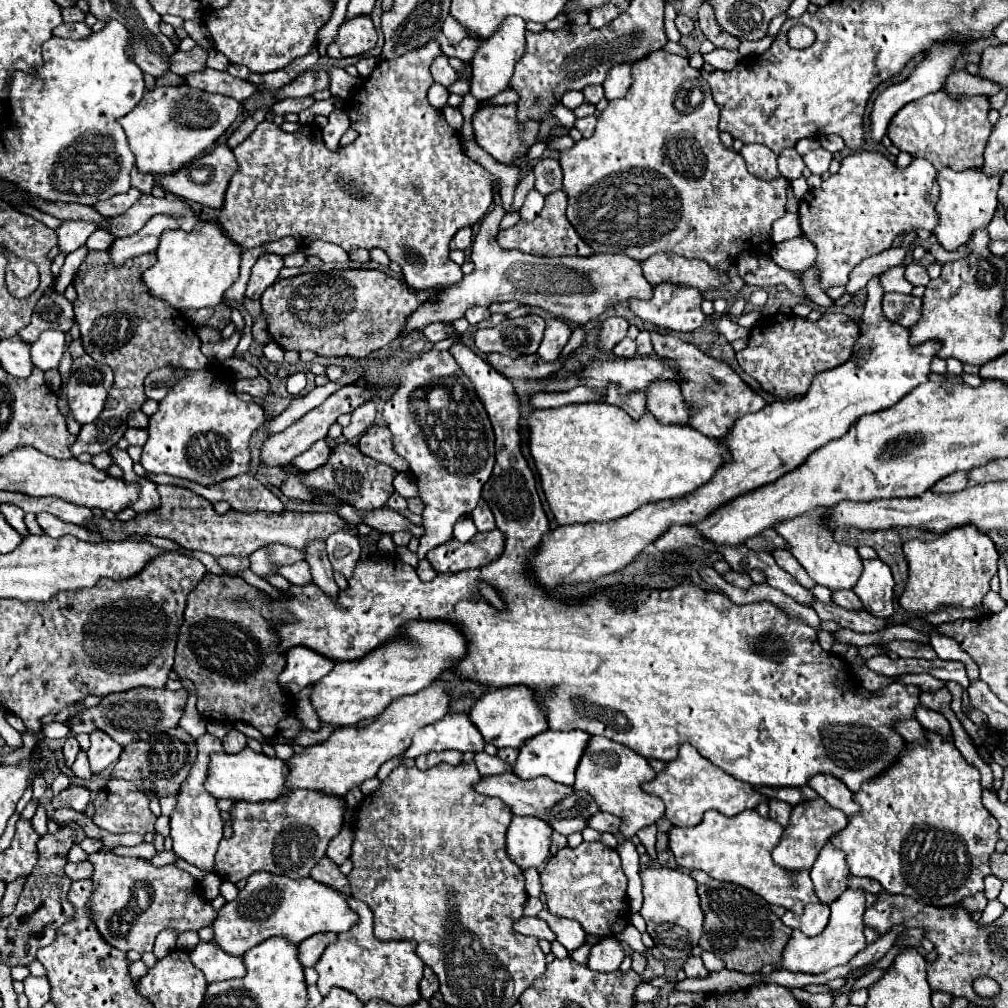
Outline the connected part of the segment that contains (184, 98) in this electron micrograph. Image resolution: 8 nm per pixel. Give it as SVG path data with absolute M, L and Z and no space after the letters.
M155 87L147 91L137 107L121 117L131 151L137 157L137 169L153 175L169 175L203 155L237 119L239 103L219 93L181 87Z

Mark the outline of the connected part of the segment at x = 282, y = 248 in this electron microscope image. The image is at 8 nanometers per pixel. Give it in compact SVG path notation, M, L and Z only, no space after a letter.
M285 237L285 239L281 239L281 241L273 241L273 243L265 243L263 245L269 253L279 253L279 255L287 255L287 253L291 253L291 251L295 251L297 249L297 243L295 243L295 239L291 239L291 237Z

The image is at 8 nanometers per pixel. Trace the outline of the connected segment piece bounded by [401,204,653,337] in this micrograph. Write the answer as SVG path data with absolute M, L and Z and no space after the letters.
M502 204L495 205L495 209L491 213L485 215L485 219L479 223L479 231L473 239L473 251L471 251L471 261L475 263L475 271L471 275L463 275L463 279L457 285L447 287L445 291L441 291L439 295L435 295L433 299L427 299L423 305L419 305L403 323L401 329L401 337L403 335L415 335L415 333L423 333L423 329L431 323L453 323L455 319L463 317L465 311L473 305L485 305L489 307L495 301L519 301L523 305L531 305L531 307L541 307L547 313L565 319L569 323L579 323L585 325L591 319L597 319L609 305L619 303L619 301L629 301L631 297L637 299L651 299L651 291L653 285L649 285L643 279L641 267L635 259L627 257L627 255L591 255L591 257L539 257L539 255L529 255L523 253L519 249L503 249L497 243L497 231L499 231L499 223L503 219L505 211Z

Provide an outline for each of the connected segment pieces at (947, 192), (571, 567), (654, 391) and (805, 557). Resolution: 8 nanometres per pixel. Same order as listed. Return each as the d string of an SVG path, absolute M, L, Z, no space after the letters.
M943 169L939 173L937 183L941 185L941 197L937 203L939 223L933 229L933 235L947 251L955 251L957 247L965 245L975 231L987 229L987 225L991 223L999 205L997 203L999 177L987 177L983 175L981 169L963 171L963 173L955 173L953 169Z
M876 276L867 283L867 303L865 303L865 313L863 313L863 321L861 321L861 335L859 335L859 339L855 343L855 351L853 351L851 359L847 363L843 363L841 367L817 373L813 377L813 381L811 381L811 387L809 387L807 395L803 395L801 399L773 401L773 403L767 403L761 411L751 413L751 415L743 415L741 419L737 419L733 423L733 429L729 431L729 435L725 435L721 439L721 443L727 447L731 459L725 461L719 467L719 471L705 485L701 485L697 491L689 493L687 497L667 499L667 501L661 501L661 503L647 503L647 505L639 507L637 511L633 511L631 515L625 515L625 517L615 519L615 521L585 523L585 525L561 525L561 527L557 527L547 537L543 537L543 543L541 543L539 551L531 559L531 567L535 571L535 579L545 589L555 591L555 587L563 585L563 583L577 583L577 581L599 579L599 577L603 577L607 573L625 569L629 563L633 563L637 559L637 555L647 545L651 545L655 539L659 539L669 527L673 527L673 525L697 525L703 519L707 519L707 515L711 515L713 511L717 511L725 503L733 501L735 497L745 495L745 493L749 493L749 491L753 491L757 487L763 487L767 483L773 483L775 479L779 479L785 473L789 473L795 467L799 467L821 445L829 443L831 439L843 437L847 433L847 429L861 415L887 409L887 407L895 405L899 399L903 399L917 385L925 383L927 375L929 375L929 363L937 355L939 343L927 341L927 343L923 343L919 347L911 347L909 345L909 329L905 329L905 327L901 327L897 323L889 325L889 321L885 319L885 315L881 311L881 299L883 299L883 289L879 283L879 277Z
M655 383L655 387L651 387L651 395L647 395L647 409L663 425L691 423L691 415L679 387L671 387L671 383Z
M817 507L817 509L811 509L803 515L799 515L799 517L777 523L773 529L787 541L787 549L805 567L805 571L809 573L809 577L817 585L823 585L831 591L853 589L853 585L857 583L857 579L861 575L863 563L853 547L843 545L843 543L835 543L833 531L827 527L827 517L829 517L829 509Z

